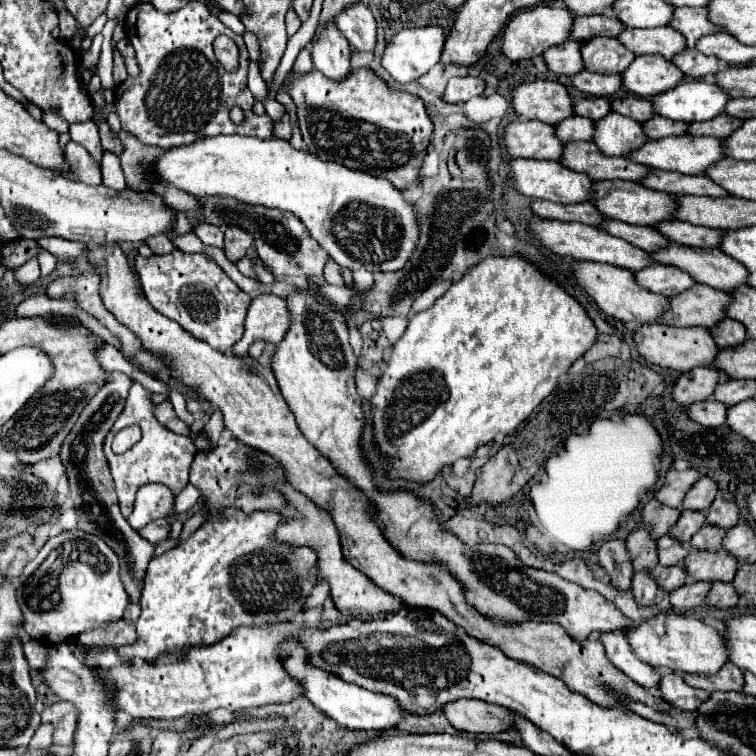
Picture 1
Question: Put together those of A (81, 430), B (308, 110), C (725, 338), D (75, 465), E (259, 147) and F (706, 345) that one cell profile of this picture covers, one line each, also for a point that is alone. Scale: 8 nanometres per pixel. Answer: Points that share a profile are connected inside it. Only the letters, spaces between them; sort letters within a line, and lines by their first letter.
A D
B
C
E
F

